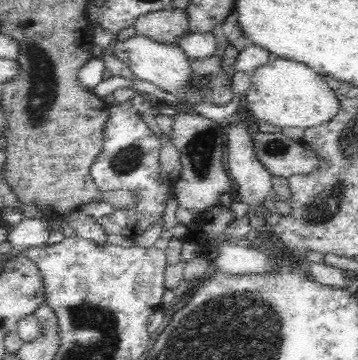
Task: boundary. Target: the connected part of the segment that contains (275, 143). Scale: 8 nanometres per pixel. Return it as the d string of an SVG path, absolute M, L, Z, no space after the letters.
M256 131L254 135L254 145L256 145L257 159L272 173L285 179L293 175L309 175L322 164L322 157L318 151L307 149L301 144L301 141L295 141L287 138L282 133L263 133Z

